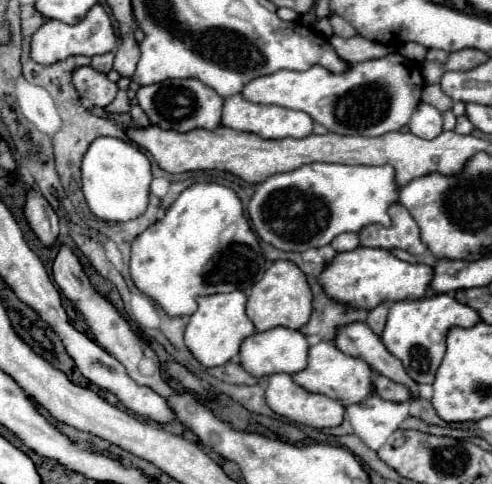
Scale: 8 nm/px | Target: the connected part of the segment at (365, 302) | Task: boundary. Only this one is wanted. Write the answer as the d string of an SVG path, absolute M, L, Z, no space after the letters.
M356 248L350 252L336 254L336 258L326 266L324 276L324 288L328 288L328 296L336 296L336 300L344 300L344 304L356 304L356 308L376 308L376 304L388 300L388 302L400 302L400 300L410 300L410 298L424 298L430 290L430 282L434 278L432 266L426 264L410 264L404 260L398 260L384 248Z

